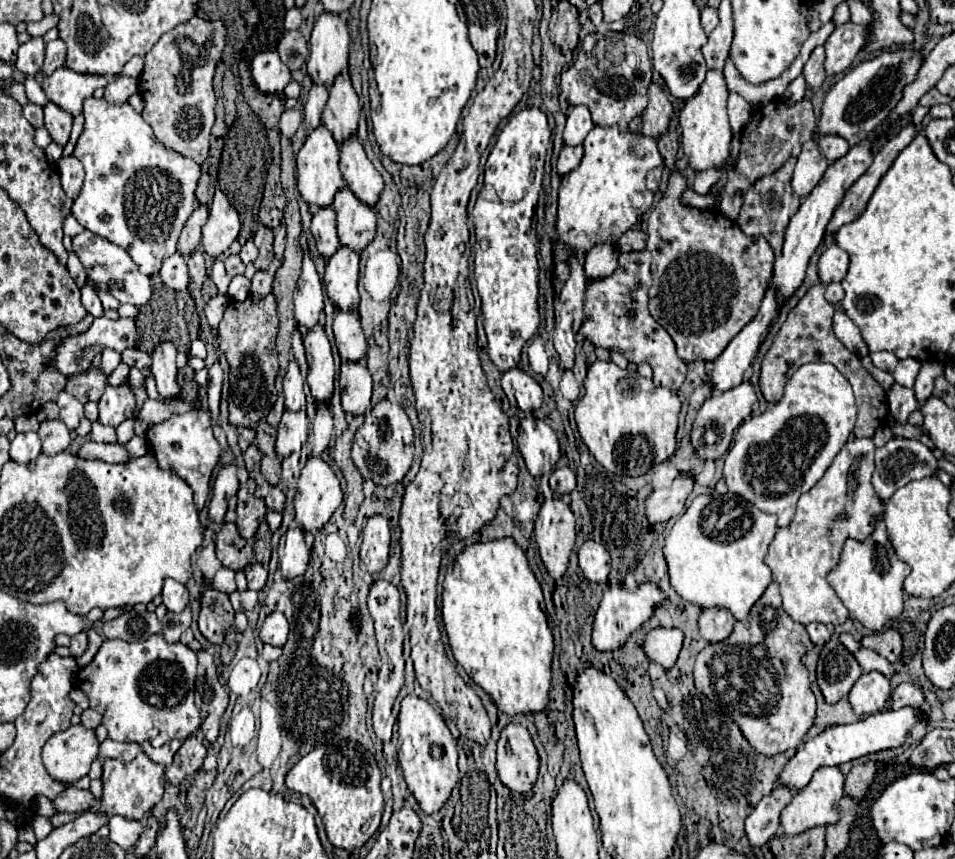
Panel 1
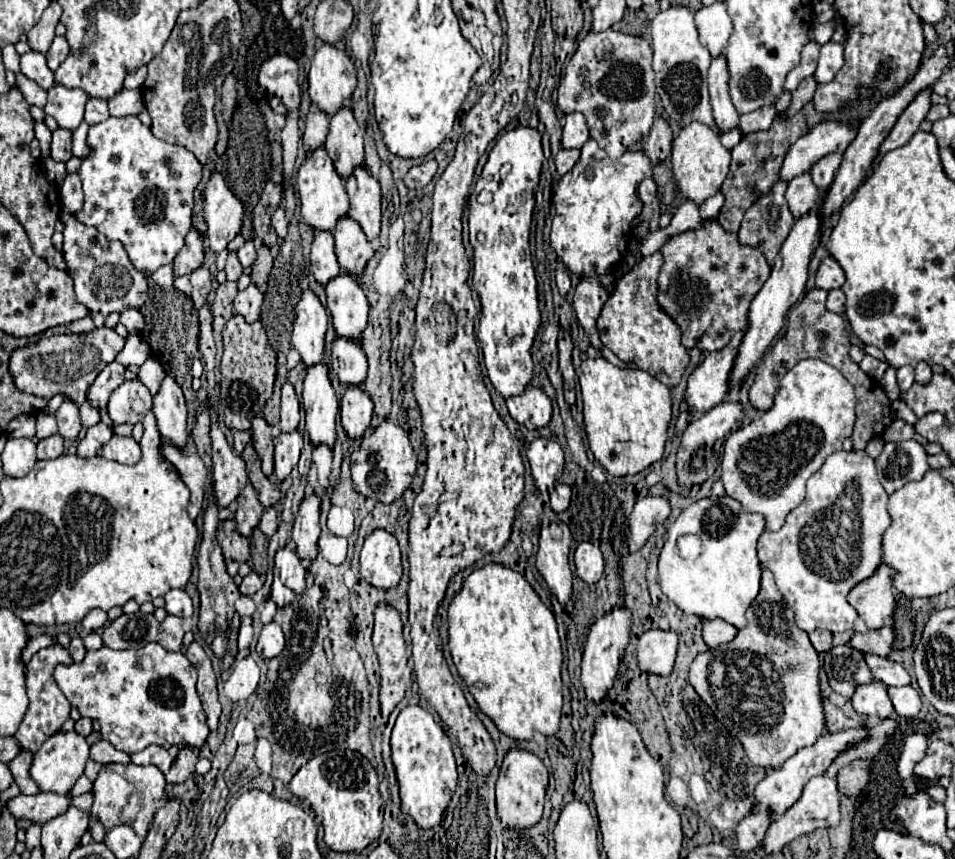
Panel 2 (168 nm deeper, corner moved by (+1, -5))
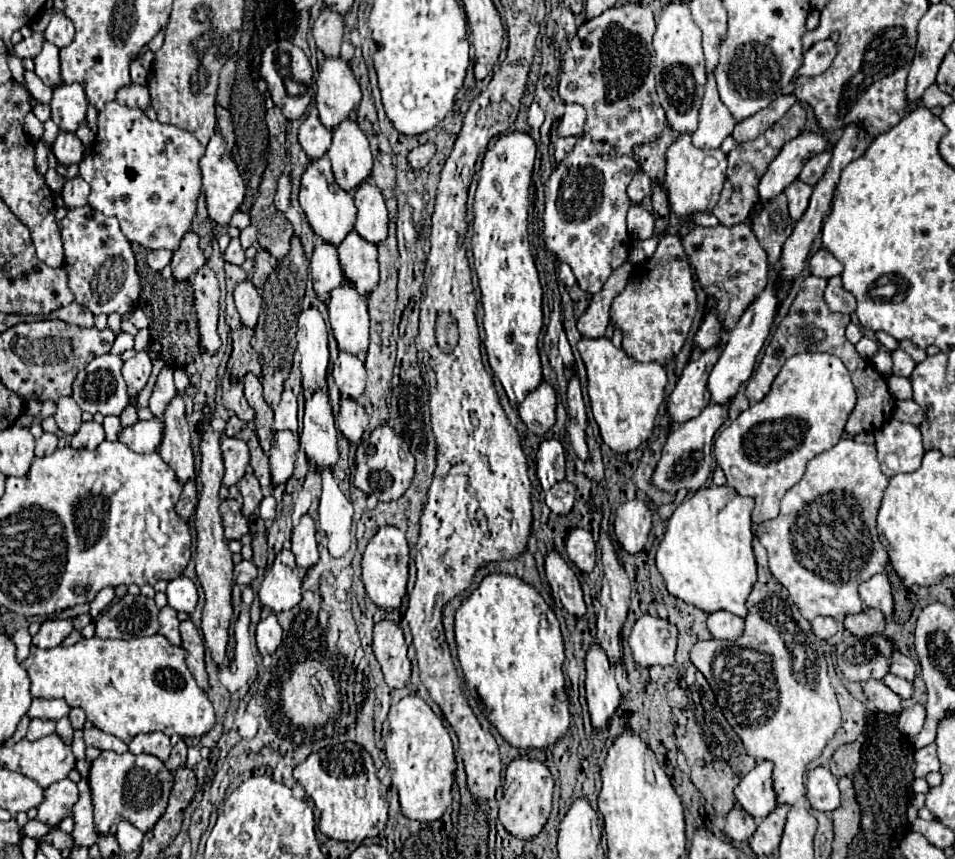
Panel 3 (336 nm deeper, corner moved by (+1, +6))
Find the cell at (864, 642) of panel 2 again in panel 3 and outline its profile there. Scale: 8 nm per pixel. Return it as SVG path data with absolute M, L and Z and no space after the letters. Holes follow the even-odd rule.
M865 608L859 614L849 614L845 618L845 628L853 636L873 636L873 634L883 634L885 630L885 616L881 610Z

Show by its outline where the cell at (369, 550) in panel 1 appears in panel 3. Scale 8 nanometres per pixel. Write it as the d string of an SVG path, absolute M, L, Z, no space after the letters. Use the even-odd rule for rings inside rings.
M395 526L379 528L363 552L361 566L363 566L365 590L369 598L383 610L395 610L401 606L401 598L405 596L405 586L407 586L407 564L409 564L409 548L405 534Z

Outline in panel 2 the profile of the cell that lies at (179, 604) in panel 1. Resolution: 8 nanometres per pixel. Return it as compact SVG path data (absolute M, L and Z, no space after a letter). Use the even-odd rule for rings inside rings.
M171 589L165 595L165 609L167 609L169 615L175 615L175 617L181 617L181 619L187 619L187 617L193 615L191 597L183 589Z

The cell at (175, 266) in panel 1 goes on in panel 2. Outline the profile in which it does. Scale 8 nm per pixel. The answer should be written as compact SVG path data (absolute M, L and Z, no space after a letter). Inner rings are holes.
M163 265L163 267L159 267L153 275L151 275L151 279L157 283L157 285L161 285L161 287L165 287L165 289L171 289L173 287L173 265Z

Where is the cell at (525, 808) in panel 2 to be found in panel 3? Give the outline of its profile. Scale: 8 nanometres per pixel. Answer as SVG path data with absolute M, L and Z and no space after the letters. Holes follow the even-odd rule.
M517 756L511 760L505 772L503 782L503 796L499 800L499 820L505 826L507 832L511 832L517 838L533 838L537 836L551 812L551 796L553 796L553 776L549 768L529 756Z

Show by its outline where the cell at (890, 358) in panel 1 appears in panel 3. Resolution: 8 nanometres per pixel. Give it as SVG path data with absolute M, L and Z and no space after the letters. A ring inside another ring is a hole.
M863 336L863 338L861 338L857 344L855 344L855 348L857 348L857 352L859 352L859 354L861 354L865 360L871 360L871 358L877 354L879 344L877 344L877 340Z

